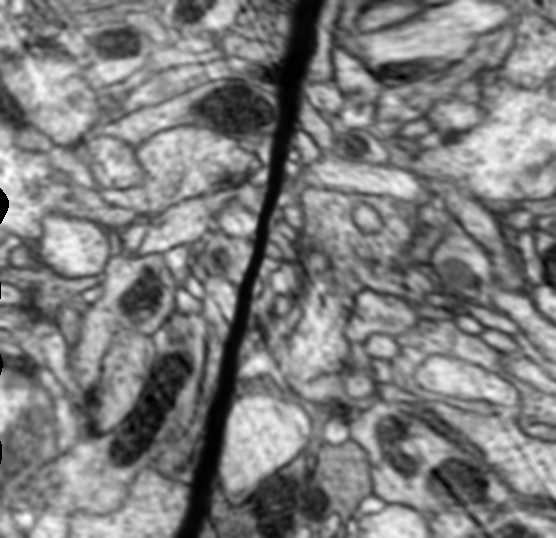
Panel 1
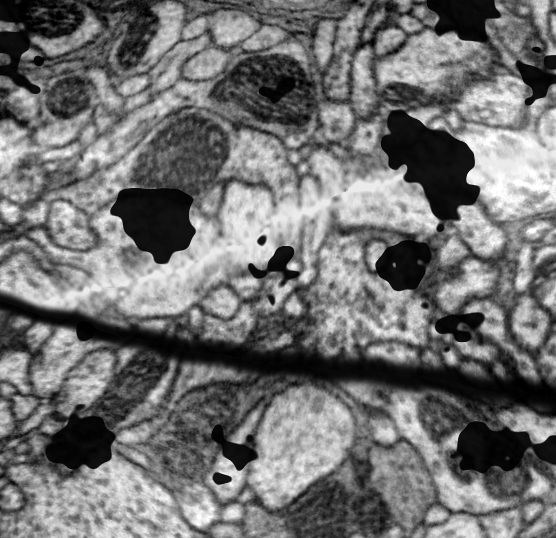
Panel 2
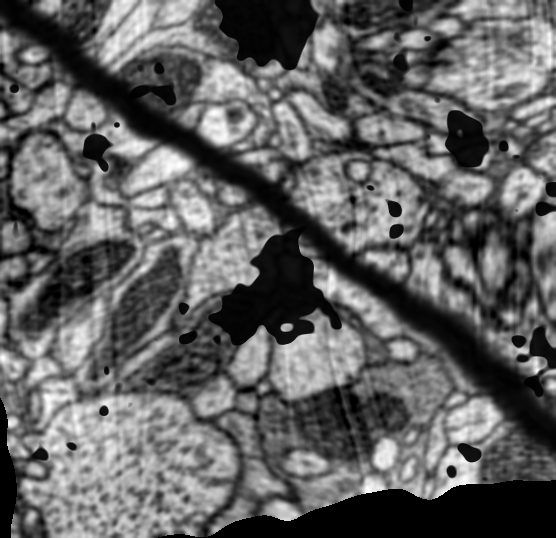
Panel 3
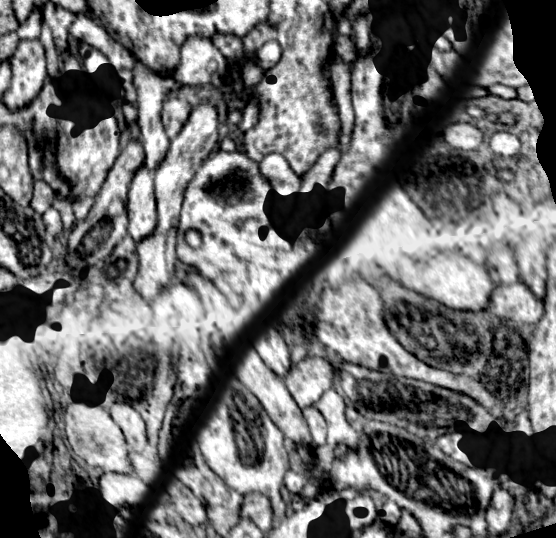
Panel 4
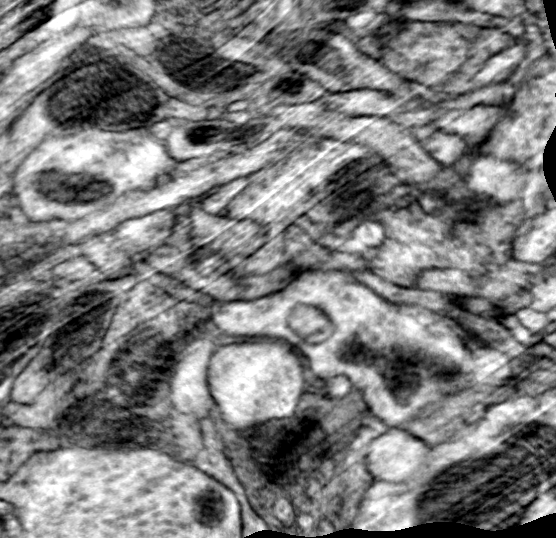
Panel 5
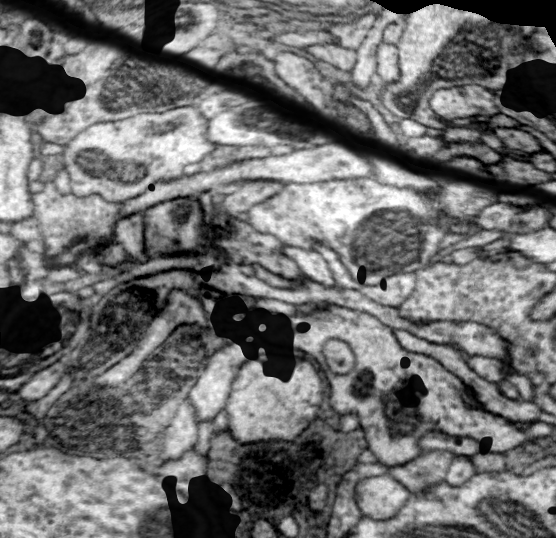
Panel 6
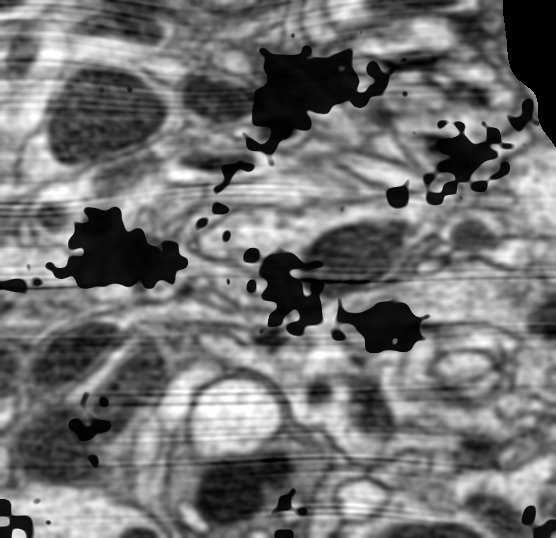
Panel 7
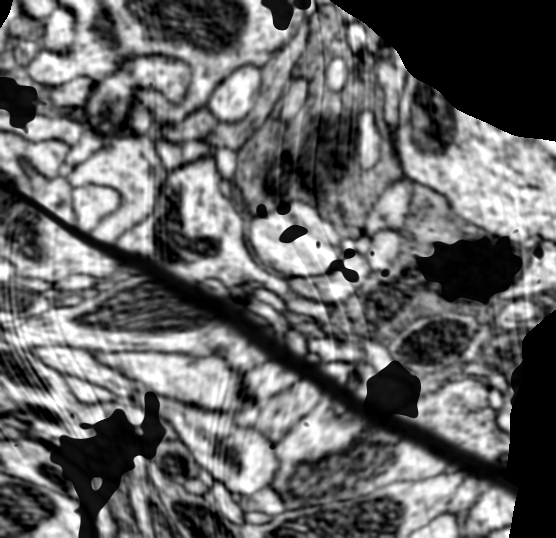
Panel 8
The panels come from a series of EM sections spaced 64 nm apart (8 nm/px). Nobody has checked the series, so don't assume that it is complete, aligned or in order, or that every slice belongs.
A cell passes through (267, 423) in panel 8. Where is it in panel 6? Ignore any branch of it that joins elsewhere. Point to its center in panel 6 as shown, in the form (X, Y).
(223, 157)

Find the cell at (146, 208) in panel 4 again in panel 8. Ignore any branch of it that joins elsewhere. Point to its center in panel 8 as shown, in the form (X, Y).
(74, 361)

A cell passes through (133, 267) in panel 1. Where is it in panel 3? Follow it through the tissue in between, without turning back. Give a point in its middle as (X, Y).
(96, 256)

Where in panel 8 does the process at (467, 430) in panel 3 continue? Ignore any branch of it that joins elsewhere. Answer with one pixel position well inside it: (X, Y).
(238, 93)

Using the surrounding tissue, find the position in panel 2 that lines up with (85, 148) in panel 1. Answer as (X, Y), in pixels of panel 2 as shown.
(42, 207)

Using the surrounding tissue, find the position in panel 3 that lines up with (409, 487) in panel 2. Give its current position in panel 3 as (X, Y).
(426, 389)

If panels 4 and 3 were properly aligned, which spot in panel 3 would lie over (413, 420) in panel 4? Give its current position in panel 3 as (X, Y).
(132, 288)

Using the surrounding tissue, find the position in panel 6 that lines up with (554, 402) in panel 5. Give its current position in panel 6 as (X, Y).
(539, 486)

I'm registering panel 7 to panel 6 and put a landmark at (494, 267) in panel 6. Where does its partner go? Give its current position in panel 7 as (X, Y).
(460, 275)

